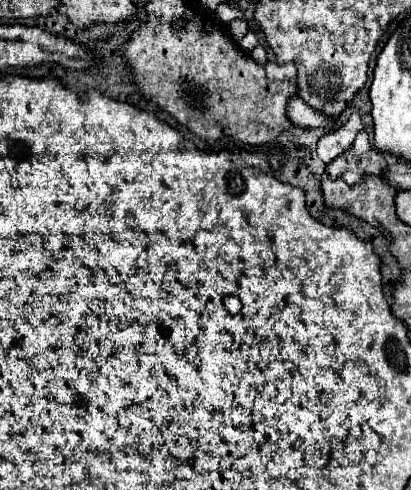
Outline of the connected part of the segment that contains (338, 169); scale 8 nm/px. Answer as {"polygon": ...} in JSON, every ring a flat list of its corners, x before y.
{"polygon":[[361,130,355,138,353,148,343,154,343,158,337,158,337,162,331,162,327,166,329,178,343,178,349,186,361,184,365,176,383,176,387,170,387,162,383,154,379,154,371,142,365,130]]}

